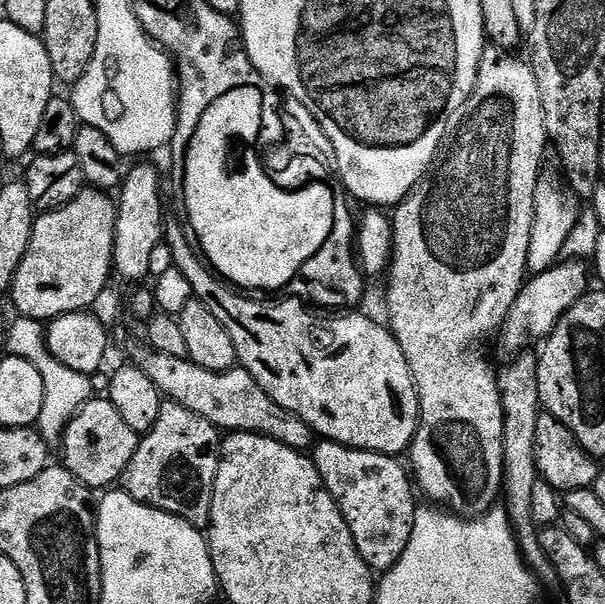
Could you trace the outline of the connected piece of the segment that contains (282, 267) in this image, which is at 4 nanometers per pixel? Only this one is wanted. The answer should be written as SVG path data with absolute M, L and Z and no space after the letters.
M242 89L224 99L216 99L207 106L205 112L197 118L198 126L186 149L186 170L182 173L182 197L186 200L185 220L196 242L196 252L202 258L202 264L235 293L253 301L265 301L268 295L292 291L292 281L296 281L310 263L322 257L324 249L328 247L336 215L335 186L329 185L327 190L313 189L294 198L277 192L263 176L250 147L258 130L259 104L263 100L263 90Z

